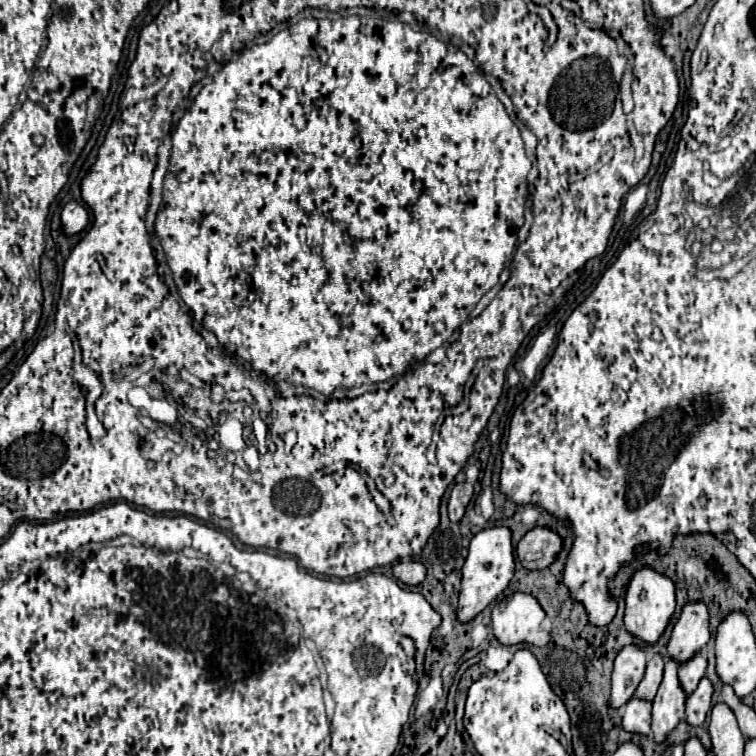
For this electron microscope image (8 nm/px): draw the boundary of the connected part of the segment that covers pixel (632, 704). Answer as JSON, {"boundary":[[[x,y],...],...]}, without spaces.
{"boundary":[[[633,697],[625,709],[623,709],[623,729],[629,733],[639,735],[651,735],[651,703],[645,703],[643,699]]]}

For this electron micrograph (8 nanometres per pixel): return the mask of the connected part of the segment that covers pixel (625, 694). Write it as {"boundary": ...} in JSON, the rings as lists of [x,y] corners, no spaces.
{"boundary":[[[627,645],[615,659],[613,683],[611,683],[611,707],[623,707],[641,683],[645,673],[645,653],[637,645]]]}

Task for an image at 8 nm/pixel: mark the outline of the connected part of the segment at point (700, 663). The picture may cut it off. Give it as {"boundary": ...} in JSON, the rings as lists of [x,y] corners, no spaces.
{"boundary":[[[699,653],[693,659],[689,659],[689,663],[679,665],[679,683],[687,697],[697,689],[697,683],[705,675],[705,667],[707,667],[707,659]]]}

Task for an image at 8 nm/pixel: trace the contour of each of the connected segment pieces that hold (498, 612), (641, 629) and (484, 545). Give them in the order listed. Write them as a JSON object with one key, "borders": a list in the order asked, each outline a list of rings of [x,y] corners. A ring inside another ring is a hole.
{"borders":[[[[515,593],[503,605],[495,605],[491,613],[491,631],[501,645],[529,643],[543,647],[551,635],[541,629],[545,611],[533,595]]],[[[643,567],[639,569],[629,587],[627,587],[627,593],[625,593],[625,627],[627,631],[649,643],[649,645],[655,645],[659,641],[659,637],[663,635],[665,627],[669,625],[671,617],[675,613],[675,585],[671,583],[671,579],[667,579],[665,575],[649,569],[649,567]]],[[[491,527],[479,531],[469,545],[469,555],[465,559],[465,565],[461,569],[461,593],[459,593],[459,605],[457,605],[457,619],[461,623],[469,623],[475,619],[487,605],[491,605],[497,595],[505,591],[513,577],[515,559],[513,559],[513,547],[511,547],[511,531],[507,527]]]]}

